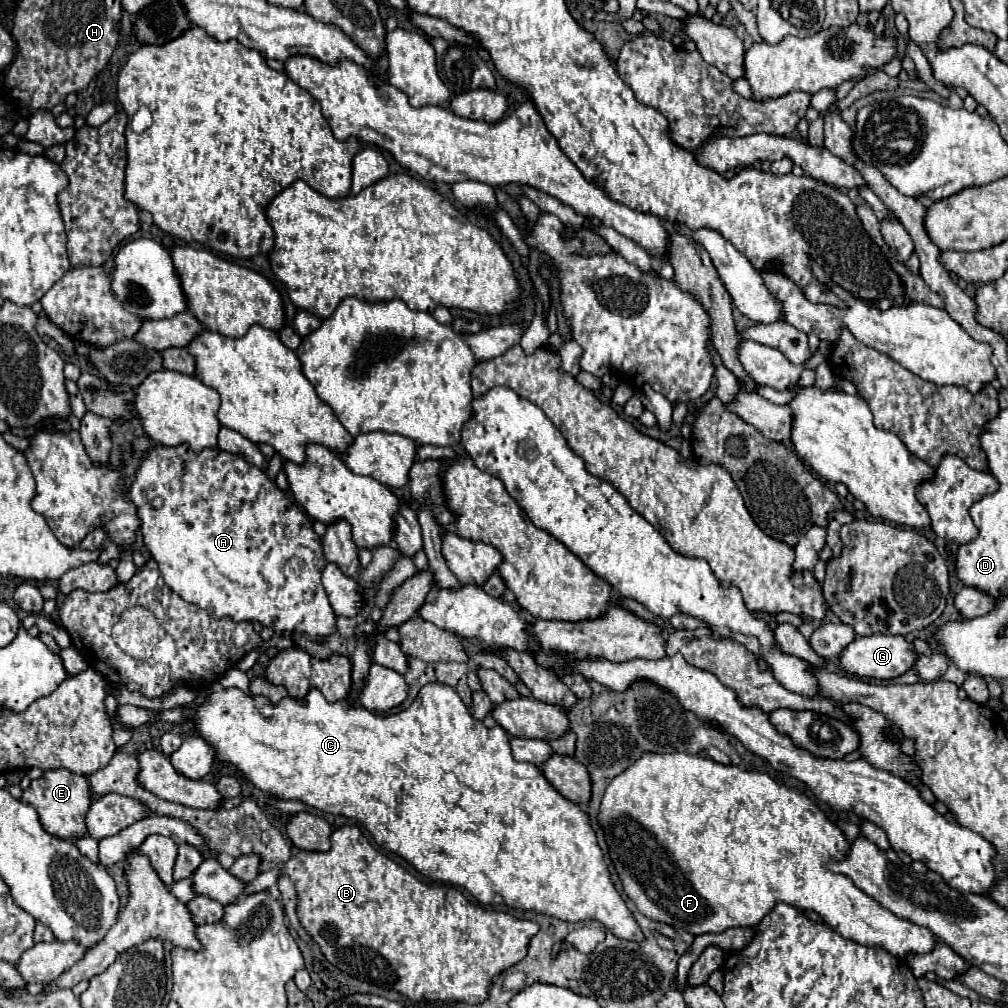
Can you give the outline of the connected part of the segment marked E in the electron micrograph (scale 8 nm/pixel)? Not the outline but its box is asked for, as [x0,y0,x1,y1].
[22,768,92,840]

